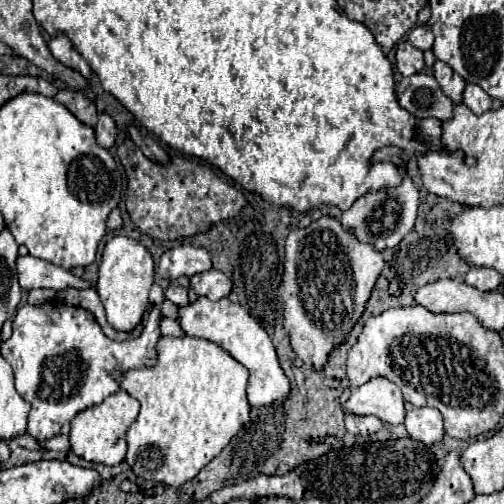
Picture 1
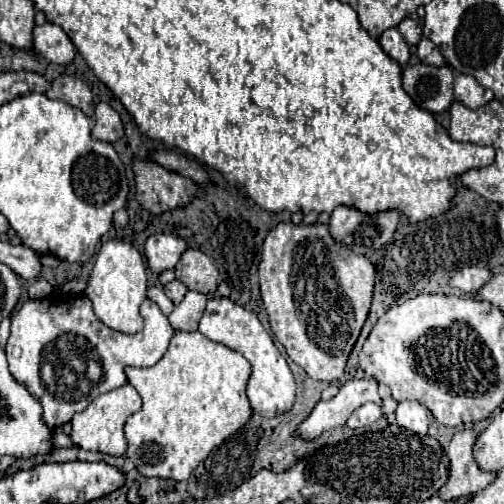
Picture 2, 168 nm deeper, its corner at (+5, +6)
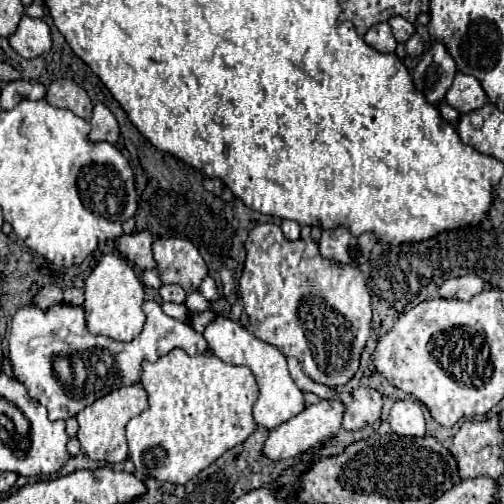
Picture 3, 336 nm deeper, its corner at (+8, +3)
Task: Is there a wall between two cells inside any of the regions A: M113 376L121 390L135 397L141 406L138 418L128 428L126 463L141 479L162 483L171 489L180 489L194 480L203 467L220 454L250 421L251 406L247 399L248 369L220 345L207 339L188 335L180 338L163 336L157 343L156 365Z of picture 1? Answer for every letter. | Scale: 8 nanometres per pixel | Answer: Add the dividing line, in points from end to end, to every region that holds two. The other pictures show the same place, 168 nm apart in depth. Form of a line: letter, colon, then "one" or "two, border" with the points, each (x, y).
A: one

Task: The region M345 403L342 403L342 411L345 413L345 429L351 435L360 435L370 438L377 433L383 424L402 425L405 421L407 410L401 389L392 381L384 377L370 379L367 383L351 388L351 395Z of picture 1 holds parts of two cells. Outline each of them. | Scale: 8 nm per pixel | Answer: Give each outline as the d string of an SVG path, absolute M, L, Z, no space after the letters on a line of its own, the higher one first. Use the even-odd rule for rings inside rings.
M384 377L370 379L367 383L351 388L351 395L345 403L342 403L342 411L351 415L374 415L383 421L383 424L402 425L405 421L407 410L405 410L405 400L402 397L401 389L392 381Z
M345 414L345 429L351 435L360 435L370 438L371 435L377 433L383 427L383 421L374 417L374 415L360 416Z

